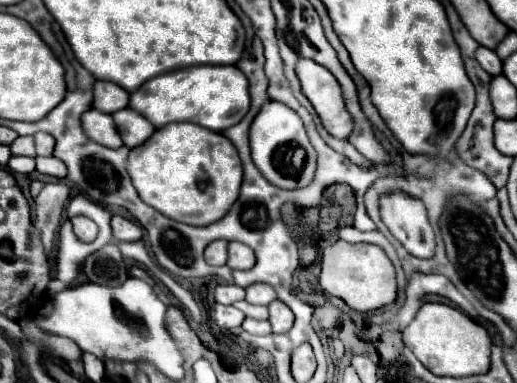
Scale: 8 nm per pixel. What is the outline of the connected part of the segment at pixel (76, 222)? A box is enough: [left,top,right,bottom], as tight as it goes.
[71,216,97,242]

